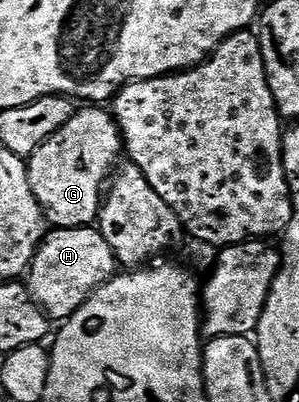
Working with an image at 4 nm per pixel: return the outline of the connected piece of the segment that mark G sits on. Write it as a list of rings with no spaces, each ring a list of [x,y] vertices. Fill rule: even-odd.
[[[94,104],[85,108],[75,109],[72,120],[36,148],[26,168],[32,192],[46,213],[47,223],[60,230],[97,223],[104,187],[124,154],[122,133],[113,113]]]

